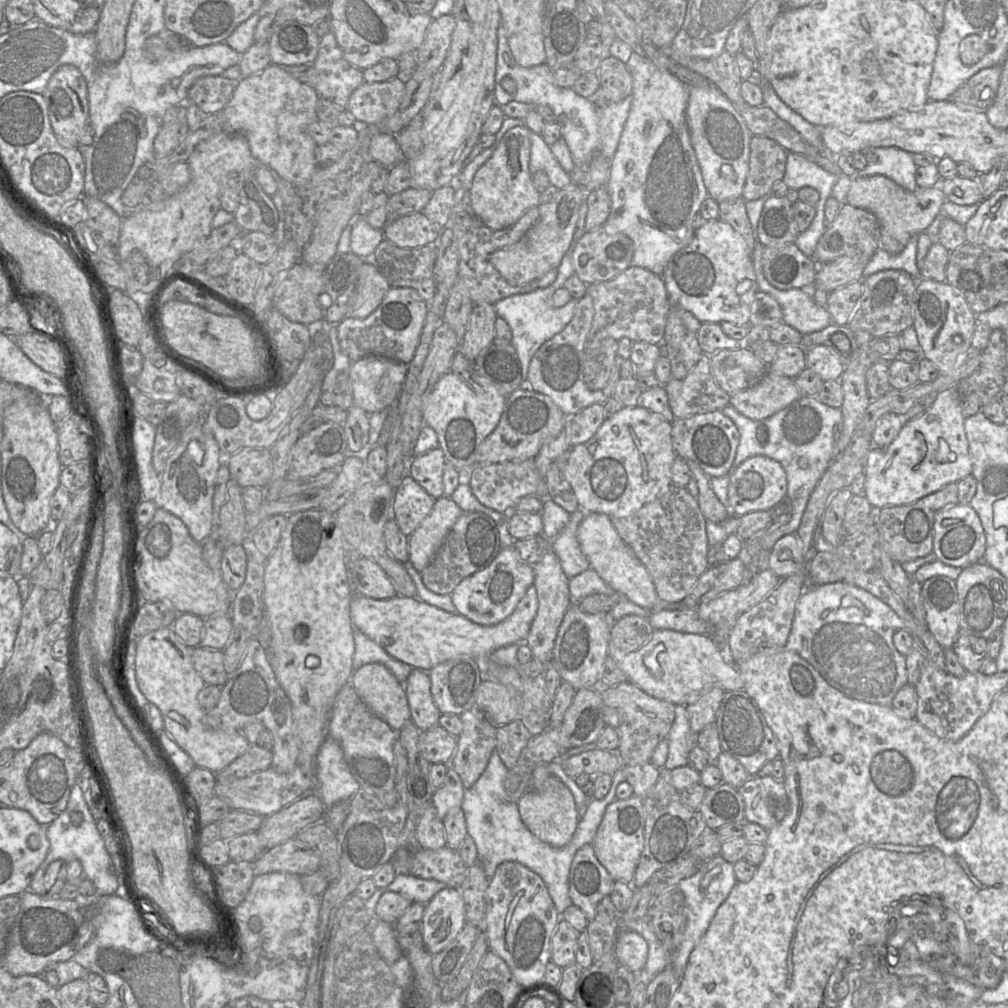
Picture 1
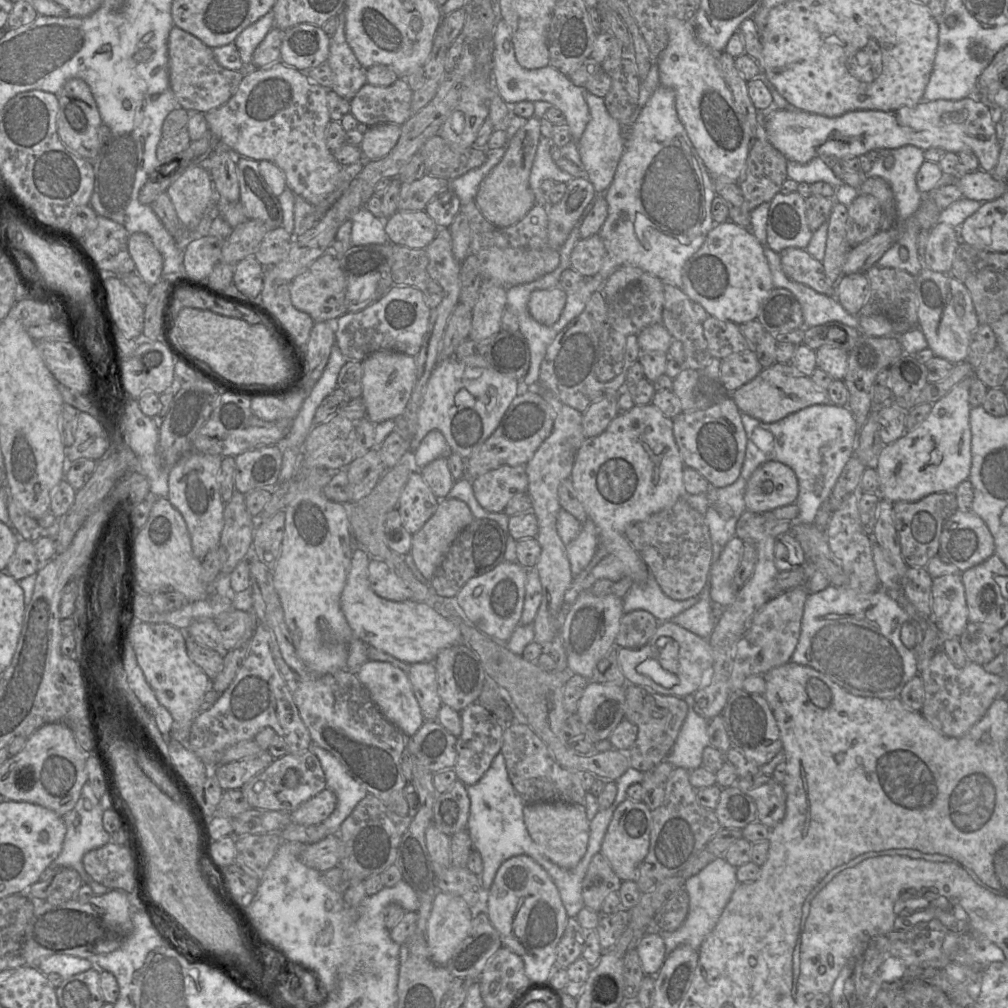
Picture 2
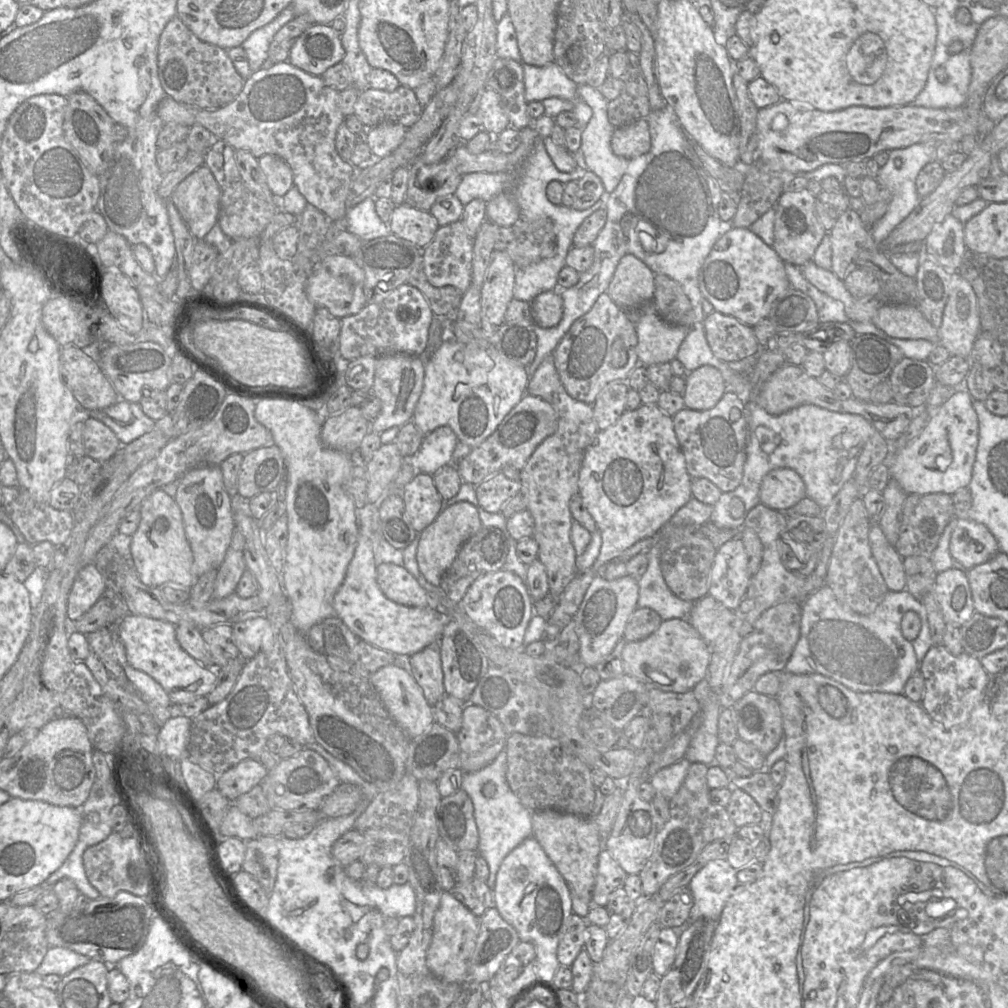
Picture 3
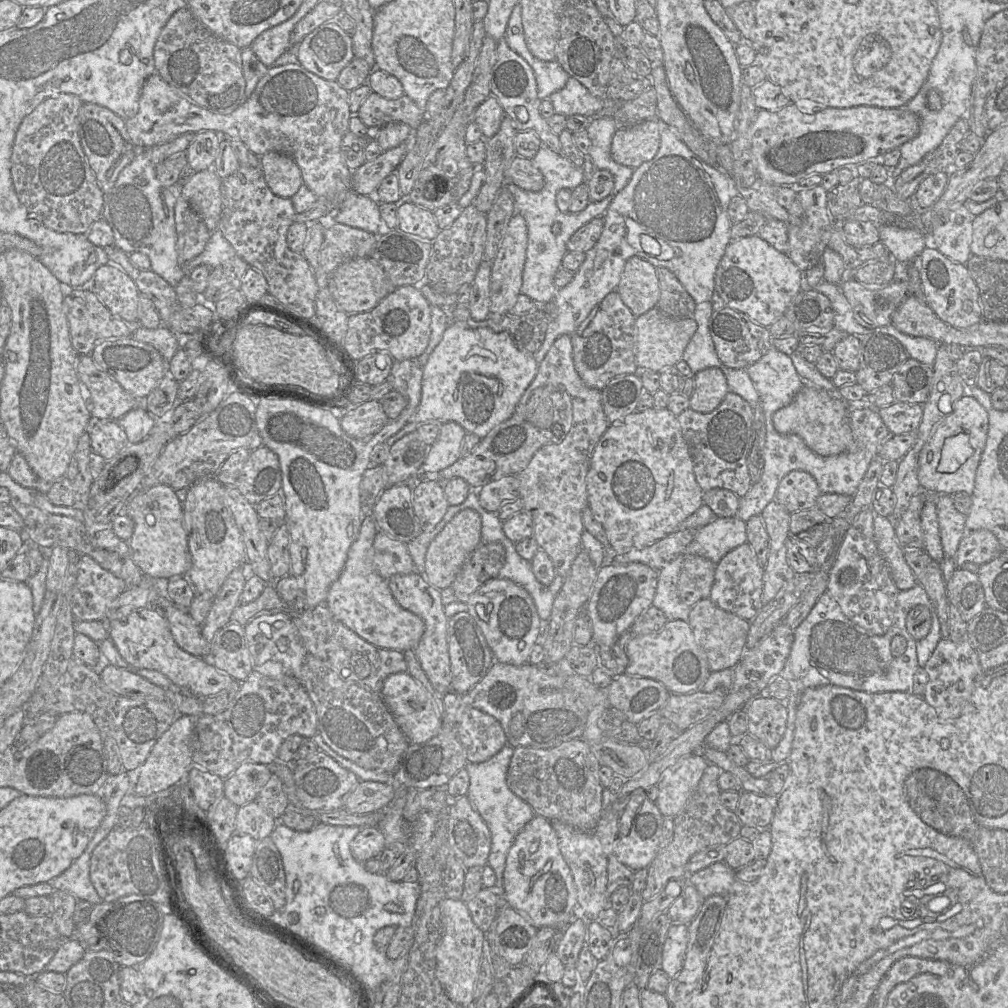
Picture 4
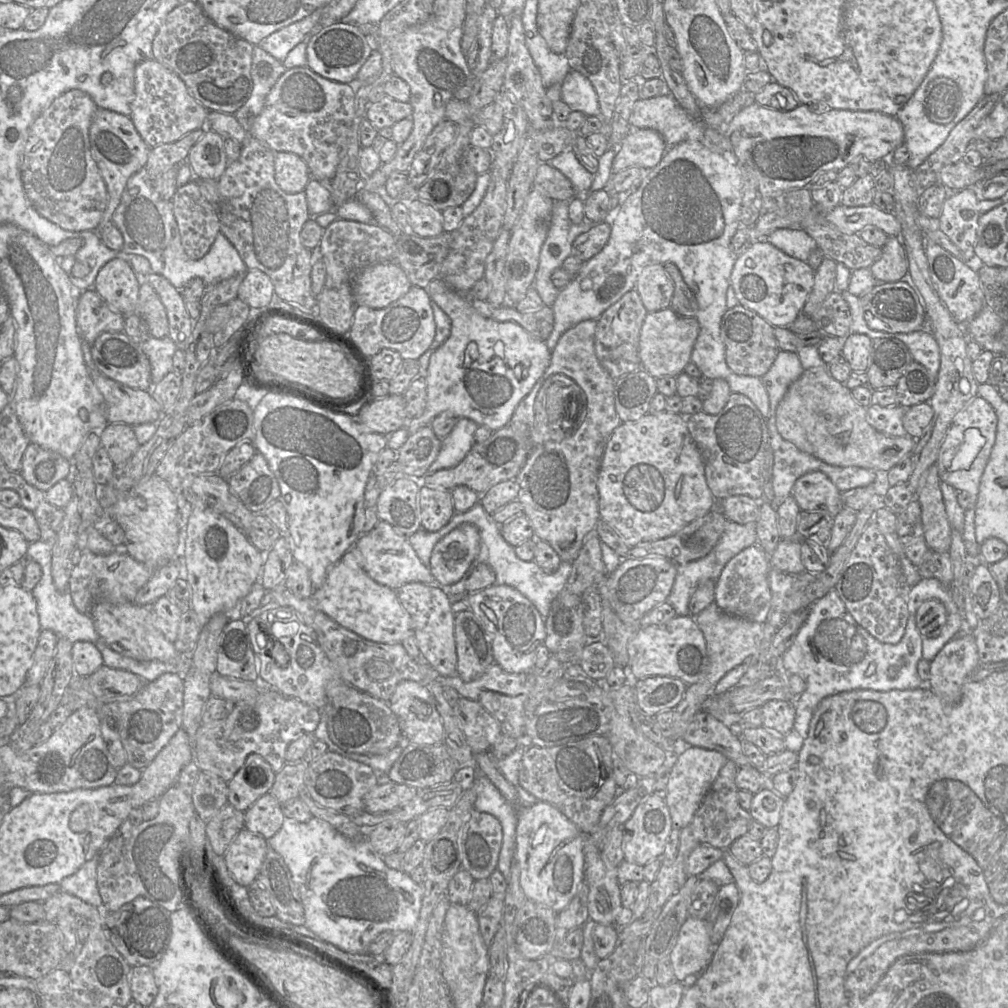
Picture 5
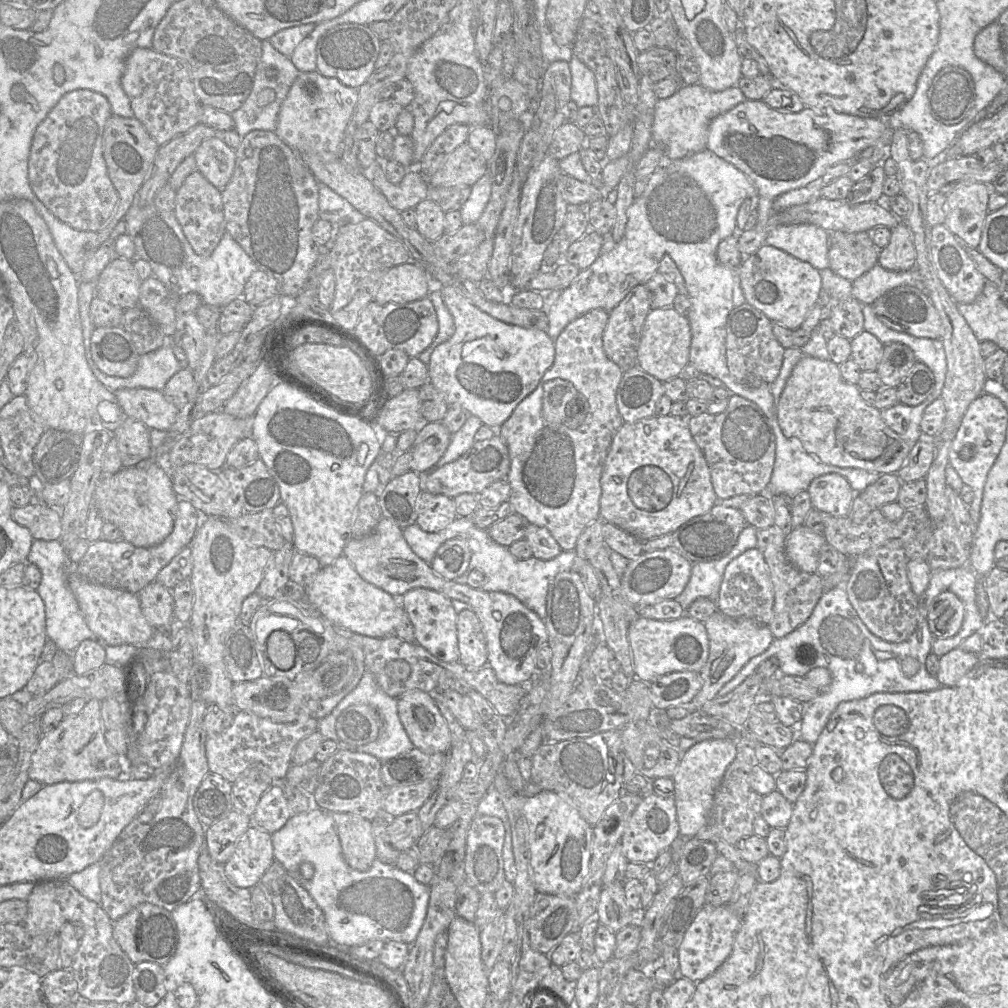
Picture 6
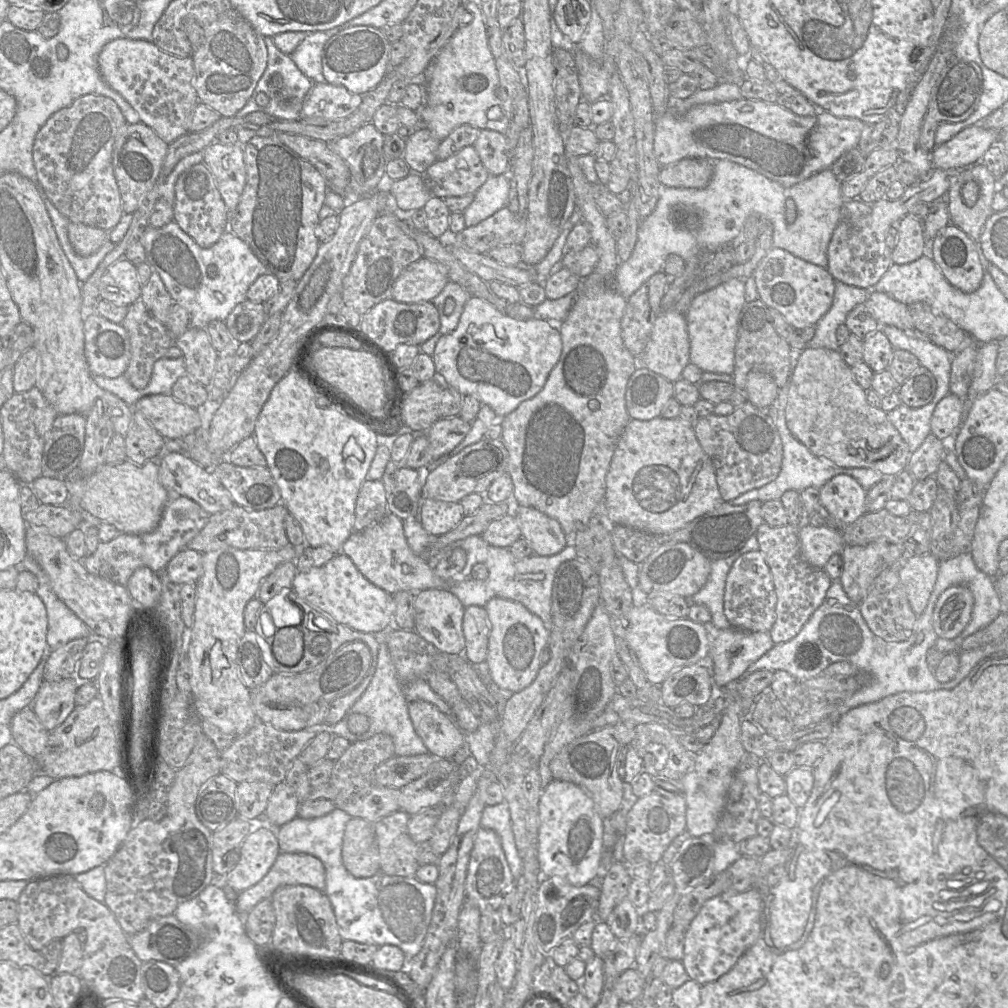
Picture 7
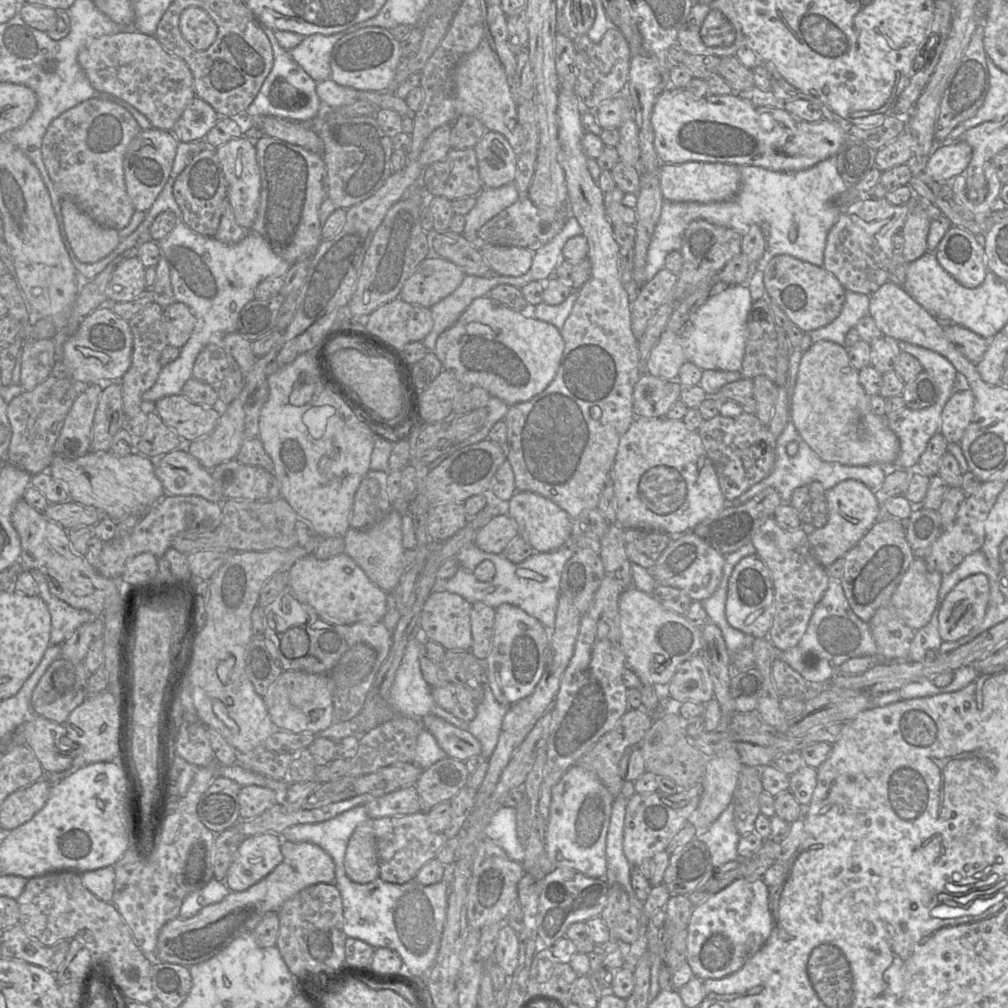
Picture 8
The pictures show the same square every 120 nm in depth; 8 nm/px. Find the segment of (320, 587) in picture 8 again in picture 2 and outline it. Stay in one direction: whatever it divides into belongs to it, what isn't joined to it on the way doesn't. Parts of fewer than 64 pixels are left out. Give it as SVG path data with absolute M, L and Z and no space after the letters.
M356 548L345 587L341 593L341 610L356 637L368 646L385 652L408 664L434 662L438 653L462 642L459 628L423 601L414 599L402 602L379 597L368 579L369 557Z

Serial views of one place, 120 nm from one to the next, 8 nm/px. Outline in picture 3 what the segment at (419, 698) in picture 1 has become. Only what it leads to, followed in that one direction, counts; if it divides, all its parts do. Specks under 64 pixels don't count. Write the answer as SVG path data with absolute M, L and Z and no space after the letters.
M434 642L410 656L411 674L428 704L435 707L445 694L440 642Z

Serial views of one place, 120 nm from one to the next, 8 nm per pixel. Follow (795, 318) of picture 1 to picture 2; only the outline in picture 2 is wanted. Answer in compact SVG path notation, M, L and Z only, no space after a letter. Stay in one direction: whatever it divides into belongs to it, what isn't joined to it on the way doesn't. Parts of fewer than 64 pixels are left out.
M764 246L775 288L791 291L799 301L804 319L804 328L823 325L837 321L859 329L859 316L848 313L834 296L826 296L812 288L789 279L783 272L780 253Z

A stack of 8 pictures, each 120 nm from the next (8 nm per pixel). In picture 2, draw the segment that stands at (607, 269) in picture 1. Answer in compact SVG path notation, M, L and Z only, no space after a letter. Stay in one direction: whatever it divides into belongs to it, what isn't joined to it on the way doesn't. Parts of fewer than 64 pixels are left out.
M600 235L580 239L571 254L571 268L583 277L594 276L601 270L606 255Z

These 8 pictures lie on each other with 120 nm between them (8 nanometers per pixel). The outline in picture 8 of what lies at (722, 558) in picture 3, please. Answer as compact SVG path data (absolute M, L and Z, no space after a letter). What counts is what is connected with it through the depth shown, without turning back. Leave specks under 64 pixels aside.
M758 555L741 559L734 567L728 582L726 619L730 626L754 638L765 638L774 615L774 586L770 570Z

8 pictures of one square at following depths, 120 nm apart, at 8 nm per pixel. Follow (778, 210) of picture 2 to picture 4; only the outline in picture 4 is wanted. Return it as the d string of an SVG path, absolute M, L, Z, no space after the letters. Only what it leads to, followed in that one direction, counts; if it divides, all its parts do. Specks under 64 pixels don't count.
M816 186L798 193L805 212L802 225L788 225L788 252L792 262L805 272L821 262L835 224L827 209L827 191Z

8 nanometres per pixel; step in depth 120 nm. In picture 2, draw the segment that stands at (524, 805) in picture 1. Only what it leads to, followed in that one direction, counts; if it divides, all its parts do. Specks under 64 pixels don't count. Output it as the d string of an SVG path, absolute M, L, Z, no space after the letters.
M558 801L526 804L523 810L524 823L542 853L553 863L564 869L573 869L586 853L590 821L584 806Z

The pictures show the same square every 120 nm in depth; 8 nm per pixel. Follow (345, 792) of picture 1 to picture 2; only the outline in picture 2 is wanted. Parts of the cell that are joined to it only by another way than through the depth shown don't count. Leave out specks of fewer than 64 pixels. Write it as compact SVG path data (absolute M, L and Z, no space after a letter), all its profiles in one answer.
M311 743L308 750L315 754L321 763L326 789L334 792L337 797L335 810L326 820L317 825L317 829L325 836L338 834L341 824L368 792L348 774L330 752L314 743Z

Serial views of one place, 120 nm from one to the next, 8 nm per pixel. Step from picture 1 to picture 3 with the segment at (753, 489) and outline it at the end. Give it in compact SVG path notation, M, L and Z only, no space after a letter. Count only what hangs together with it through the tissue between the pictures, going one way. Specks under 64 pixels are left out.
M777 468L768 472L760 485L760 503L785 512L807 497L801 476L791 468Z

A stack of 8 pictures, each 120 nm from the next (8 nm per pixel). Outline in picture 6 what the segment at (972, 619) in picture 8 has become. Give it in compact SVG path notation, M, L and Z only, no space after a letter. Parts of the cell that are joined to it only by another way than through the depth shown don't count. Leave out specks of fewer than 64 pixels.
M944 591L934 598L928 613L929 629L934 639L946 639L956 635L963 619L964 605L957 595Z

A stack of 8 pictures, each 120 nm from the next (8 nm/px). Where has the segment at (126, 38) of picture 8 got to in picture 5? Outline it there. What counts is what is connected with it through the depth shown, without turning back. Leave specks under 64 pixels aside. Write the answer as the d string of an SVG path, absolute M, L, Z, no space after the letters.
M155 59L143 60L136 65L134 99L129 118L150 148L176 142L192 131L207 129L208 112L190 95L185 83Z

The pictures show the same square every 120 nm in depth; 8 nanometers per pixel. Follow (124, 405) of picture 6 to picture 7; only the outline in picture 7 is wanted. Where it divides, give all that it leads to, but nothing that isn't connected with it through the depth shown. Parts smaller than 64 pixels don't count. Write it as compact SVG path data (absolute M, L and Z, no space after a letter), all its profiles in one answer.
M170 393L144 396L137 401L133 409L140 411L164 438L172 440L182 440L202 426L197 410L176 400Z

